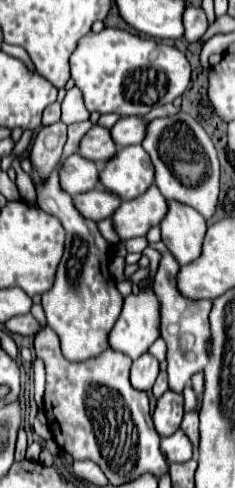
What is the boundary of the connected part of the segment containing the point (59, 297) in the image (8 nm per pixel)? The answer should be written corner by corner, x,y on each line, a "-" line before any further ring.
89,120
67,127
67,141
59,165
53,169
53,173
43,183
35,185
39,207
45,213
57,217
67,231
65,255
59,263
55,285
43,295
43,311
47,315
47,327
51,327
59,335
61,351
69,361
85,361
85,359
101,355
105,349
111,349
107,337
123,307
123,295
117,291
117,285
109,277
109,271
107,271
113,247
103,239
103,235
97,229
97,223
91,219
85,219
75,209
73,197
69,197
69,193
63,191
59,183
61,165
65,163
69,155
79,151
79,143
89,129
91,129

